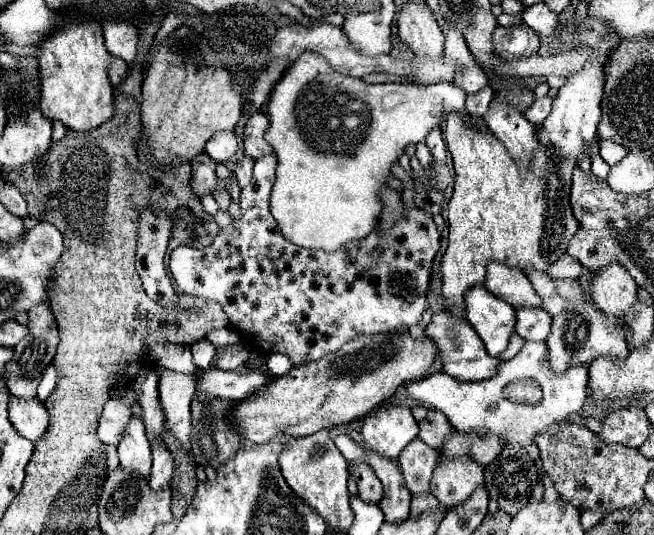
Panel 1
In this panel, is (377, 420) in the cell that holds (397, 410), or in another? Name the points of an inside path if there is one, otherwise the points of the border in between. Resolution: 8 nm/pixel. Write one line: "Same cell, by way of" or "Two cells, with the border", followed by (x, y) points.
Same cell, by way of (384, 425)

